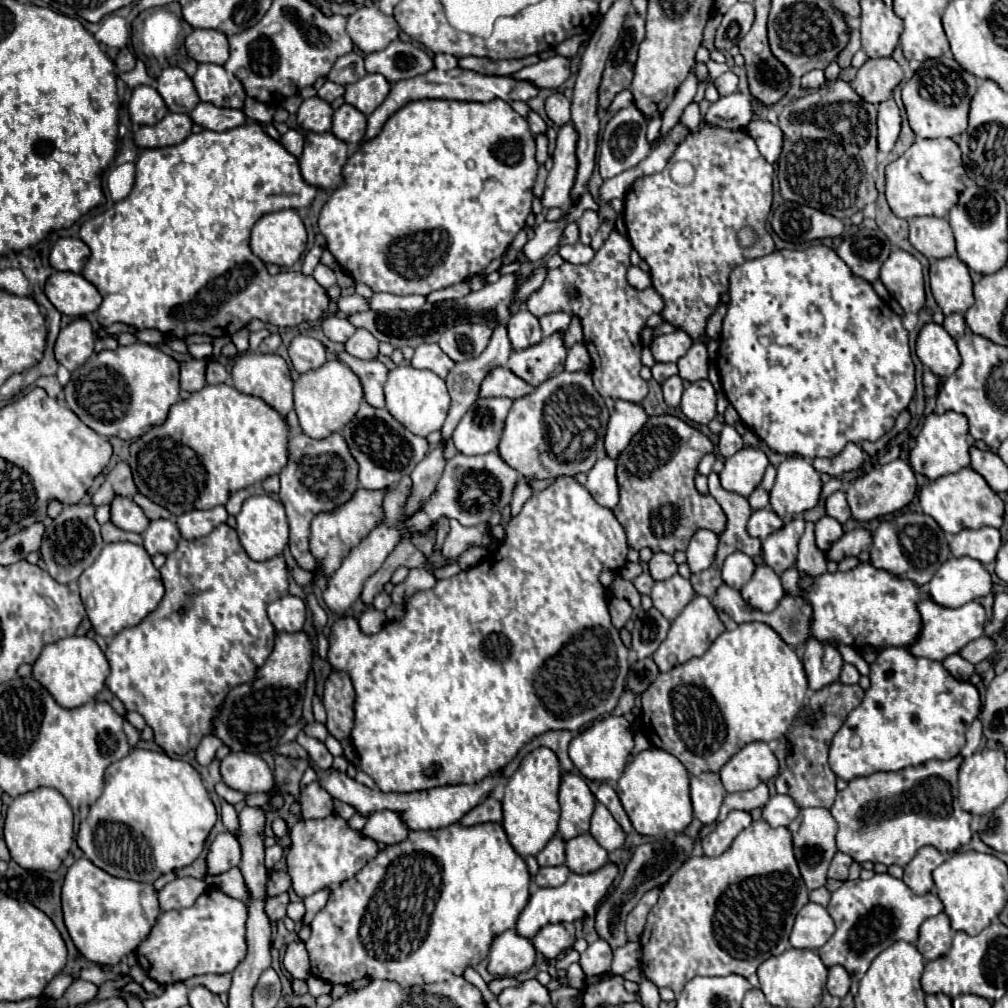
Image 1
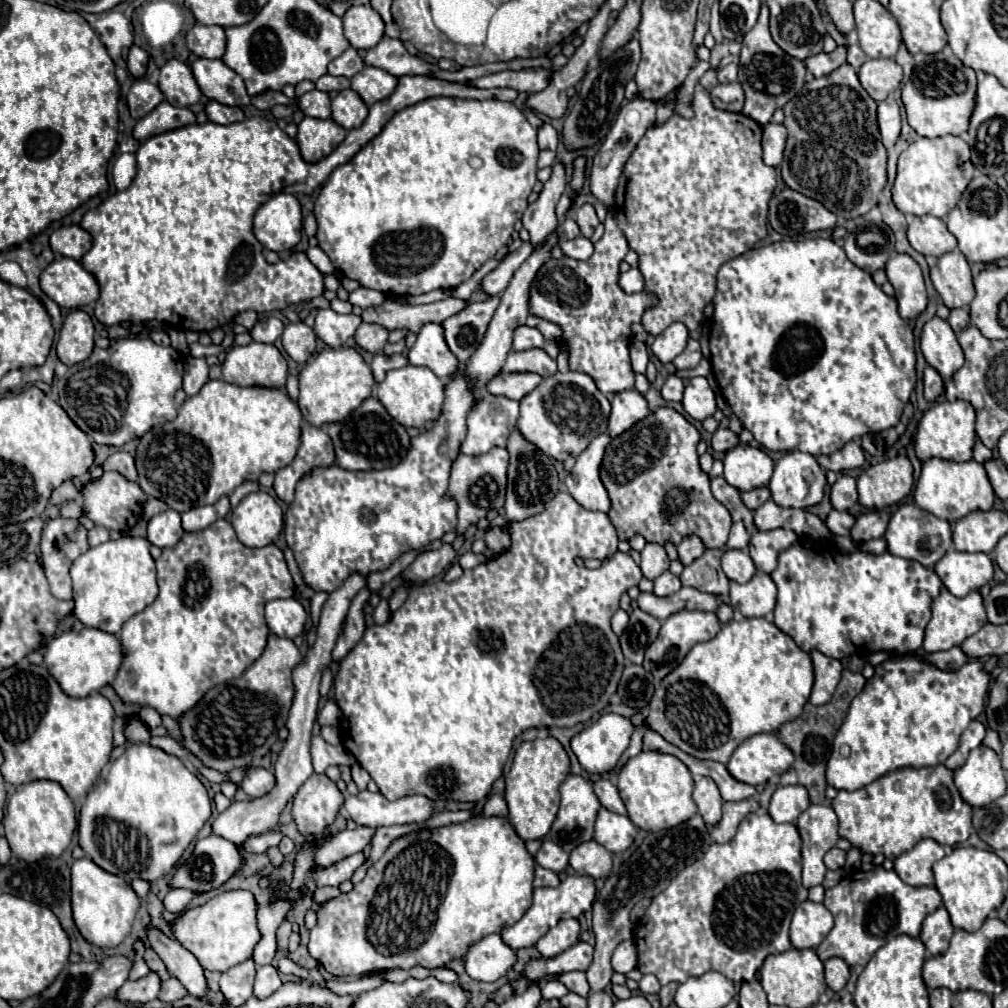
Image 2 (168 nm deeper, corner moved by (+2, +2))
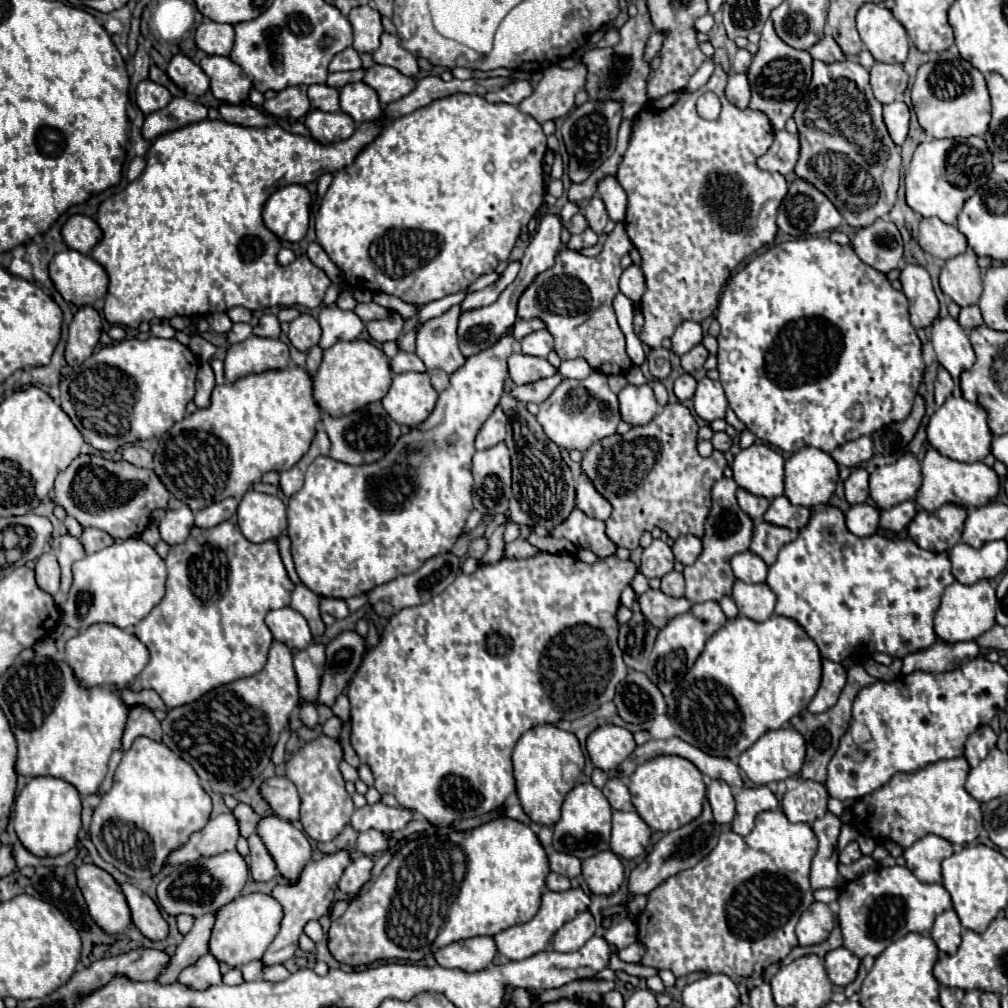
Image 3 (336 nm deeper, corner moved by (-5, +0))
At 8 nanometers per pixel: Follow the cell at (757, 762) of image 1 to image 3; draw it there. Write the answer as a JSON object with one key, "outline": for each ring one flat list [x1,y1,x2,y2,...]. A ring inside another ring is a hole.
{"outline":[[780,728,766,732,746,752,742,752,738,766,754,784,768,786,770,782,780,782,792,774,798,774,804,764,804,754,806,754,806,742,802,734,798,734,794,728]]}

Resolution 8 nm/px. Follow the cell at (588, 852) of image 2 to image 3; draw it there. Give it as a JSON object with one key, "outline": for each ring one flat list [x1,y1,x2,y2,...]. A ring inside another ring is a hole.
{"outline":[[604,850,582,860,582,876,590,892,612,894,624,882,624,866,614,852]]}

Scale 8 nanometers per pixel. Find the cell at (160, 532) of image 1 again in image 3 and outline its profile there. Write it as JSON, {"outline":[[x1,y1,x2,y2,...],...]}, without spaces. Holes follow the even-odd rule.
{"outline":[[184,504,178,510,168,510,166,516,160,520,160,538,170,546,182,544,188,538,192,526,194,526,194,514]]}

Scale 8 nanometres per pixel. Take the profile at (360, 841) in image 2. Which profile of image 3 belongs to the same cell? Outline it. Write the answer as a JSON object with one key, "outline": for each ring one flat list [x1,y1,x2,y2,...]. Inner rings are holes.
{"outline":[[338,850,334,854,326,854,320,860,314,860,310,864,304,866,302,870,302,878,298,878,298,882,294,882,294,886,290,886,290,882,284,884,276,884,272,890,272,898,282,906,284,910,284,918,280,924,280,932,274,938,274,942,268,946,268,950,262,956,264,966,272,966,272,964,282,964,290,958,296,956,298,950,298,938,302,934,302,928,308,920,318,920,320,916,328,914,328,906,334,902,334,890,336,884,344,872,344,868,350,864,352,860,352,850]]}

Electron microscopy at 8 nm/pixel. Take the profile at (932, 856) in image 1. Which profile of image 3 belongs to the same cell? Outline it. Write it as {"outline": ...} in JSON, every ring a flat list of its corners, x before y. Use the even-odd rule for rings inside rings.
{"outline":[[928,834,914,842,910,848,904,850,906,858,906,868,926,884,940,884,942,874,940,874,940,864,944,858,950,858,954,854,954,846,934,834]]}

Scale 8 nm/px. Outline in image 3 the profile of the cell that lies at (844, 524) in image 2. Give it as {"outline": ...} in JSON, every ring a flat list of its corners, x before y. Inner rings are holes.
{"outline":[[858,504,858,506,850,506,850,510,846,512,846,528,864,538,870,534,878,532,878,508,870,506,870,504]]}

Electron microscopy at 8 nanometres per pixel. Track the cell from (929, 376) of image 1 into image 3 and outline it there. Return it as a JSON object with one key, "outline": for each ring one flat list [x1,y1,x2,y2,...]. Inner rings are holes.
{"outline":[[940,366,938,368,938,376,936,376,936,384,934,384,934,390,936,390,936,406,942,406,944,404,944,400,952,394,952,388,954,388,954,384,952,384,950,374]]}

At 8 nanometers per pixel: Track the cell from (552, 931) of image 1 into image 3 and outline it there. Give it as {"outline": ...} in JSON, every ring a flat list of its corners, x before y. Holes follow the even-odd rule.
{"outline":[[580,912,574,920,566,922,554,936,552,940,552,950,556,952,576,952,578,948,584,946,586,940,590,940,596,932,596,922,592,914]]}

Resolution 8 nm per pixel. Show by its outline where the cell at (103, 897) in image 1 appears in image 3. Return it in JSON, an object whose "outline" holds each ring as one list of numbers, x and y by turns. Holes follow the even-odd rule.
{"outline":[[96,864,76,868,76,876,92,920,110,936,122,934,132,924,132,914,120,884]]}

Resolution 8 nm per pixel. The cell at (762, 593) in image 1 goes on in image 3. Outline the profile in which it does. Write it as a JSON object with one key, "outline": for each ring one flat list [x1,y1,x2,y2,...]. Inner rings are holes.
{"outline":[[736,580,732,598,740,614,754,622,764,622,774,614,776,594,766,584,746,584,742,580]]}

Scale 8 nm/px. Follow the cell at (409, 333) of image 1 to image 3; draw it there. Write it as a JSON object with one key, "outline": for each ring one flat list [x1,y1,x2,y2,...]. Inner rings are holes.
{"outline":[[368,302,368,304,356,304,354,312,362,318,362,322,372,322,372,320,382,320,388,316,388,310,376,302]]}

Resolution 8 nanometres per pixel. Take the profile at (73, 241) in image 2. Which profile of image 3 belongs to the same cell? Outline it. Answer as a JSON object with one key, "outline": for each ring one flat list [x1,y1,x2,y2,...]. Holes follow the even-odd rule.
{"outline":[[76,214,64,224,62,238,68,248,78,250,80,254,90,254,90,250,102,240,102,230,92,218]]}

